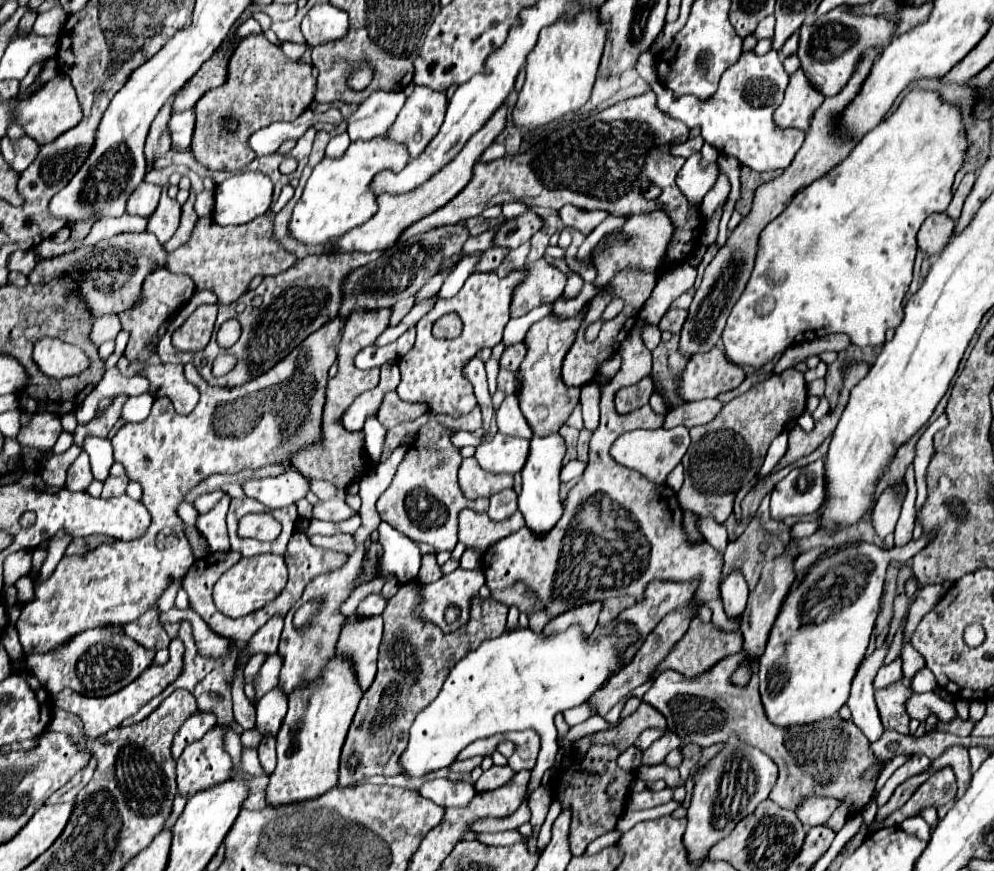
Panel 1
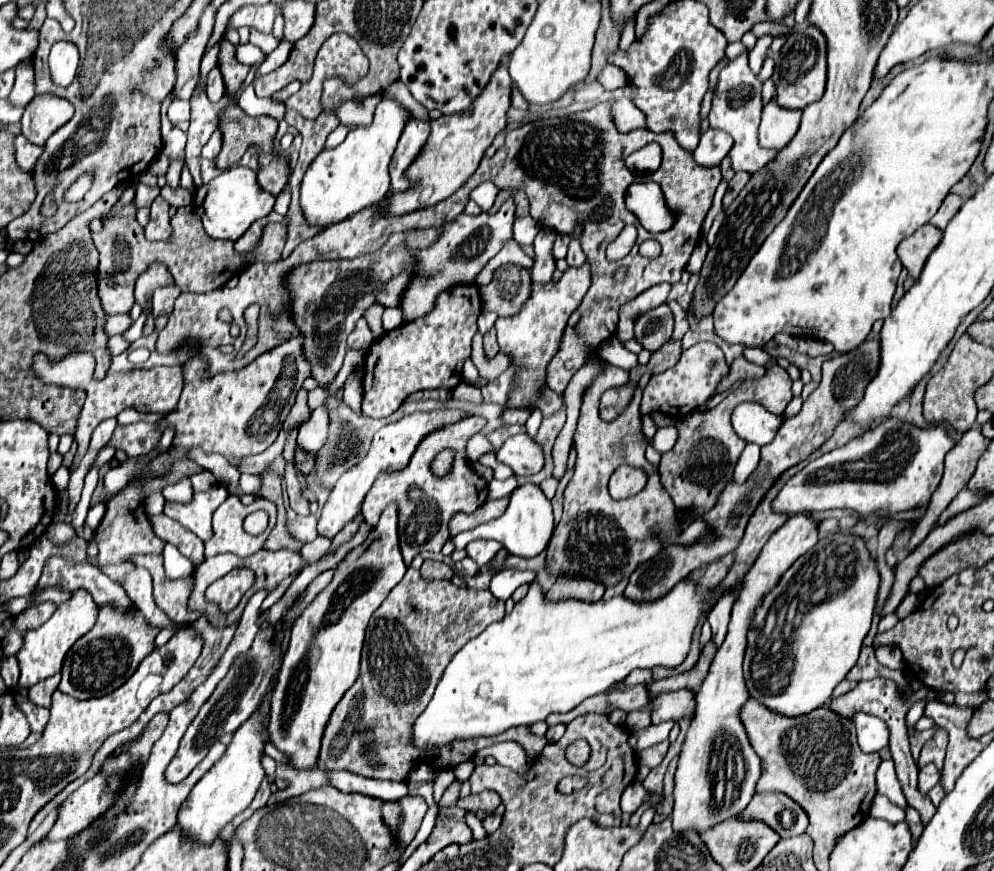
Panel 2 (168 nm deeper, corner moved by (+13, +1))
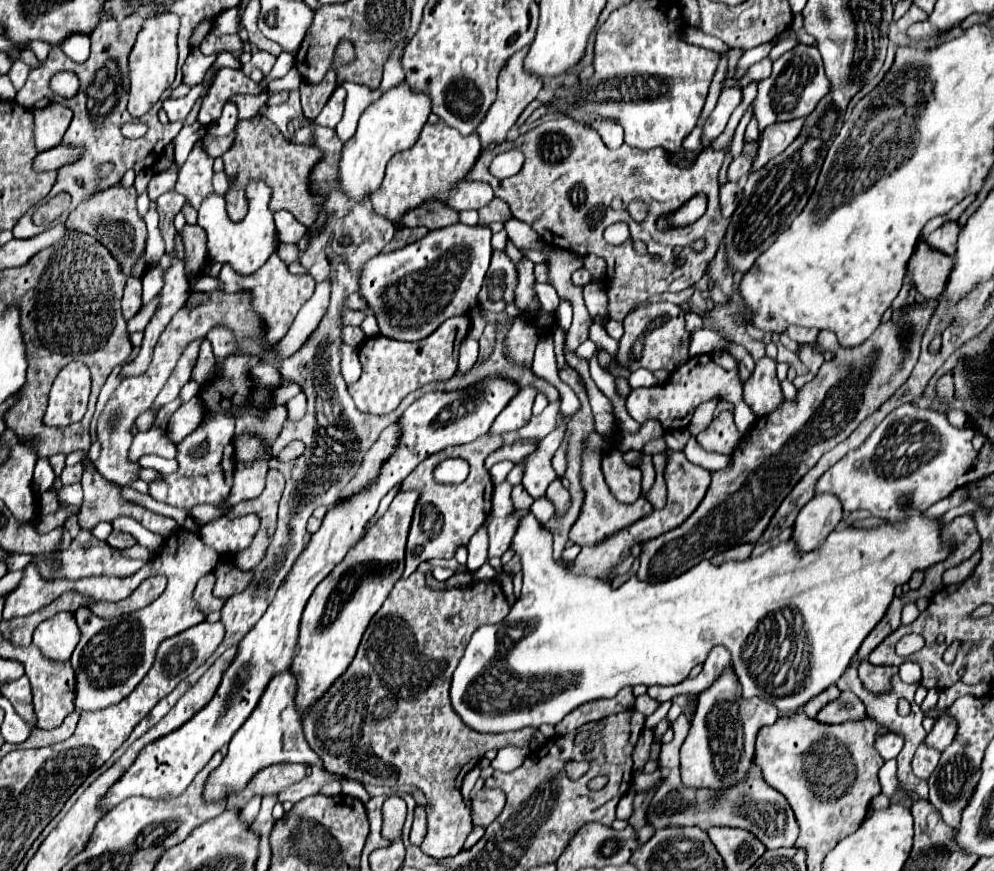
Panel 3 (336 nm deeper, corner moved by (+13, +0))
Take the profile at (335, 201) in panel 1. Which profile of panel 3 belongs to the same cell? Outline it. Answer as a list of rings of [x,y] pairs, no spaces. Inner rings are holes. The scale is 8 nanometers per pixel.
[[[403,82],[387,90],[377,102],[373,102],[359,118],[359,128],[355,136],[343,144],[339,168],[337,168],[337,190],[351,200],[365,200],[375,190],[379,190],[385,166],[393,154],[407,150],[417,140],[421,128],[431,112],[431,100],[427,94],[415,94]]]

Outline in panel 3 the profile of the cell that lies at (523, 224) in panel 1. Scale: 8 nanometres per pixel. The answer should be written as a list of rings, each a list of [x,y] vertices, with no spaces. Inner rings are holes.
[[[457,222],[455,226],[431,230],[425,238],[367,262],[359,284],[363,298],[377,316],[381,334],[415,342],[429,336],[447,318],[471,312],[491,262],[491,236],[493,232],[487,226]]]

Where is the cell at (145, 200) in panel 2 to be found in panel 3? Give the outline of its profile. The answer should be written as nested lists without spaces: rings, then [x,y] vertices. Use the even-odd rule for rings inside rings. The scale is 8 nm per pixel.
[[[161,172],[161,174],[155,174],[147,186],[147,194],[149,194],[149,200],[155,202],[161,194],[173,190],[175,186],[175,180],[177,180],[177,172]]]

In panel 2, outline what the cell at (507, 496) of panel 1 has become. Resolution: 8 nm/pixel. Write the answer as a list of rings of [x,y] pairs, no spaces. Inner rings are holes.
[[[515,475],[505,481],[491,481],[489,483],[489,499],[501,499],[507,497],[515,489]]]

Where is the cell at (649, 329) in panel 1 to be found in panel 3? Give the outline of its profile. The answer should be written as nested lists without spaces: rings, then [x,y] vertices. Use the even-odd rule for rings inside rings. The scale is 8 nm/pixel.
[[[593,324],[591,326],[591,330],[589,330],[589,338],[595,342],[595,344],[599,344],[601,348],[605,348],[611,356],[613,354],[617,354],[617,350],[619,350],[619,342],[617,340],[613,340],[607,332],[605,332],[605,328],[601,326],[601,324]]]

